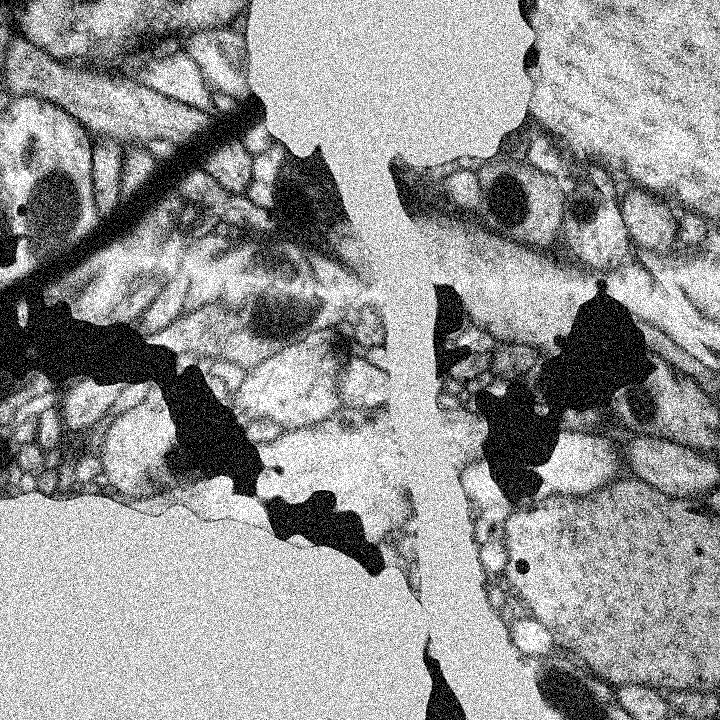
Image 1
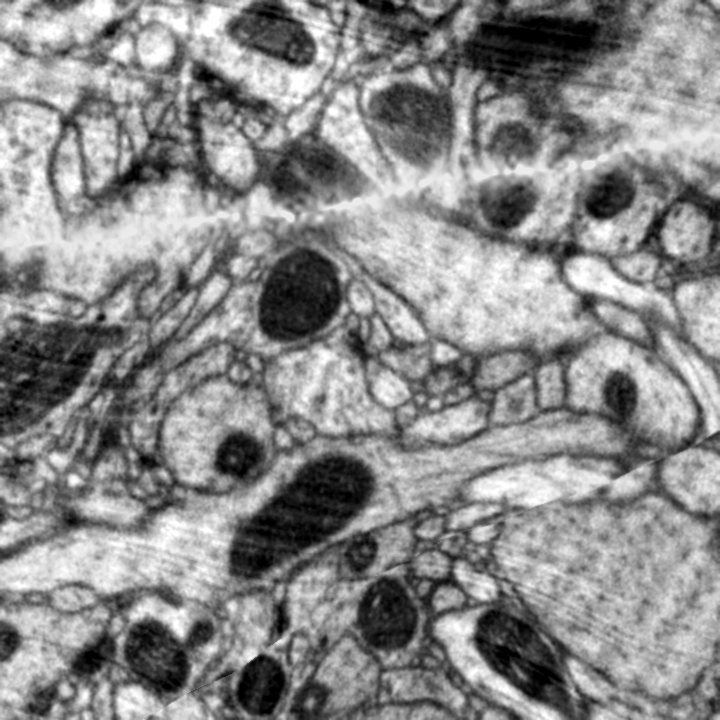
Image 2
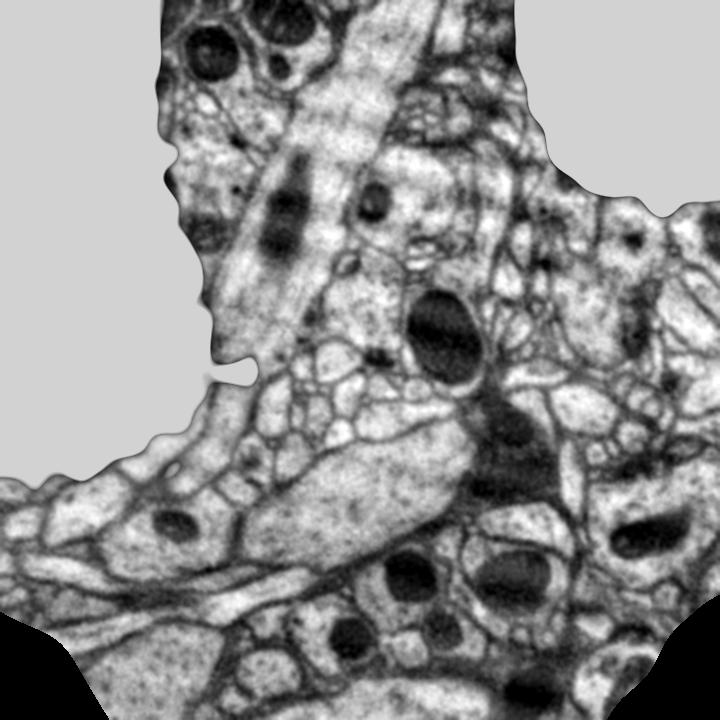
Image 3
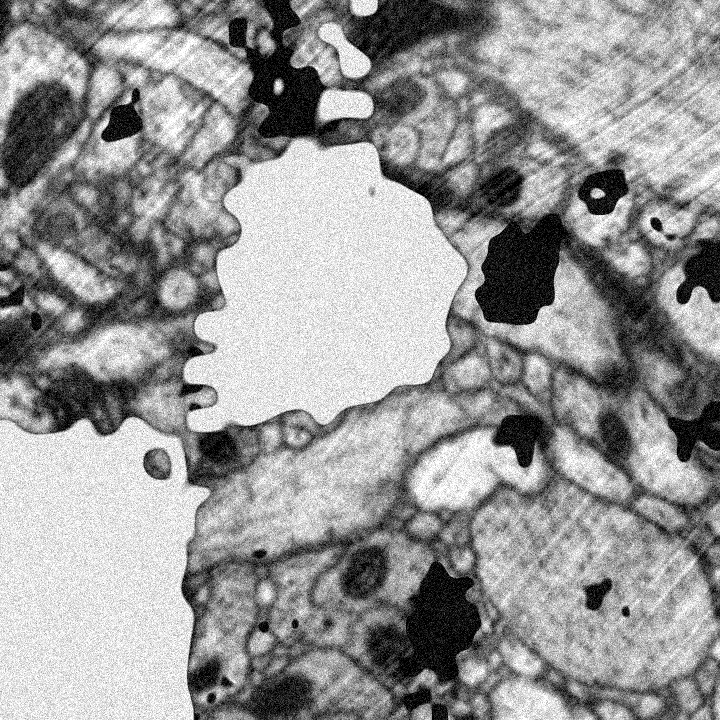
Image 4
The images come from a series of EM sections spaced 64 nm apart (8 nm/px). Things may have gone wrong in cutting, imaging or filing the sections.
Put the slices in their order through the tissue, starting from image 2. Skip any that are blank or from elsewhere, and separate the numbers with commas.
2, 3, 1, 4

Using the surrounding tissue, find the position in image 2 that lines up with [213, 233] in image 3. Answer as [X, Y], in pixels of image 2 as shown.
[354, 555]

